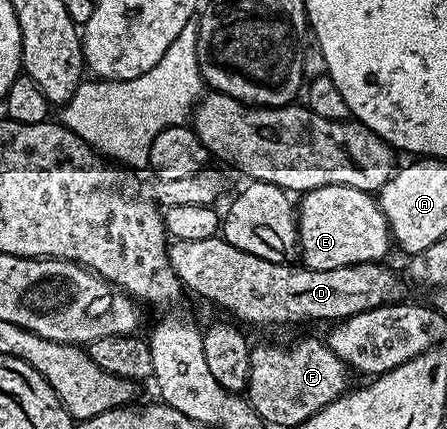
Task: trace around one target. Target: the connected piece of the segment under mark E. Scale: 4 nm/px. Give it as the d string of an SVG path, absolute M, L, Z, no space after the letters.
M336 184L306 192L300 200L297 234L299 256L304 267L311 270L339 270L343 266L376 264L386 259L384 256L391 249L389 223L380 203L370 193L346 184Z

